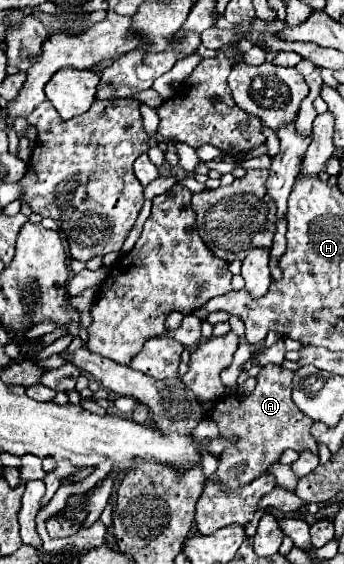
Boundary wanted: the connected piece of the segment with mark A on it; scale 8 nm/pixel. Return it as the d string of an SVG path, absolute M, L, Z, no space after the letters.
M267 365L259 371L257 387L249 397L235 393L219 399L213 405L211 417L215 419L221 437L237 437L237 443L231 445L219 459L217 475L225 487L237 489L251 483L269 465L273 465L273 461L277 461L285 449L317 451L317 441L311 435L313 421L293 405L291 381L293 371Z

